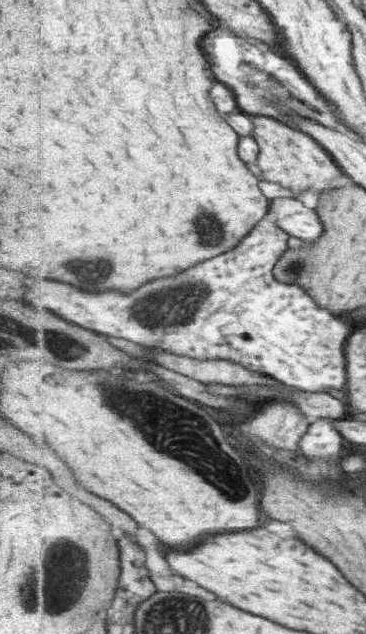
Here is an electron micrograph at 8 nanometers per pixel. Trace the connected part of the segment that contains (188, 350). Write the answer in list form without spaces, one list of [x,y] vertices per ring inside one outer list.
[[[271,215],[271,219],[268,220],[268,216],[264,217],[258,225],[252,229],[251,233],[248,233],[246,237],[240,241],[239,245],[236,245],[234,249],[226,253],[219,254],[212,258],[201,262],[199,265],[185,270],[183,273],[178,273],[176,277],[162,277],[155,281],[147,282],[146,285],[142,285],[139,289],[132,292],[114,292],[109,291],[87,291],[78,290],[76,286],[72,284],[64,284],[64,282],[38,282],[38,284],[32,284],[28,286],[26,294],[22,294],[21,302],[28,304],[31,307],[38,307],[43,309],[44,307],[50,308],[52,312],[70,320],[70,322],[76,322],[76,324],[87,328],[88,330],[94,330],[101,335],[114,336],[116,338],[125,338],[126,340],[132,340],[138,344],[144,346],[154,347],[156,349],[162,349],[172,354],[180,356],[186,356],[188,358],[195,358],[196,360],[231,360],[241,364],[244,368],[252,370],[254,372],[261,372],[262,374],[269,374],[276,380],[280,380],[284,385],[293,387],[308,392],[330,392],[330,390],[341,390],[346,393],[347,390],[347,357],[346,357],[346,342],[350,338],[350,324],[344,322],[338,316],[332,316],[330,310],[325,308],[318,308],[318,304],[314,304],[314,298],[312,298],[303,287],[284,284],[275,277],[275,266],[277,262],[282,258],[283,254],[288,250],[288,238],[290,235],[282,227],[278,226],[275,219]]]

